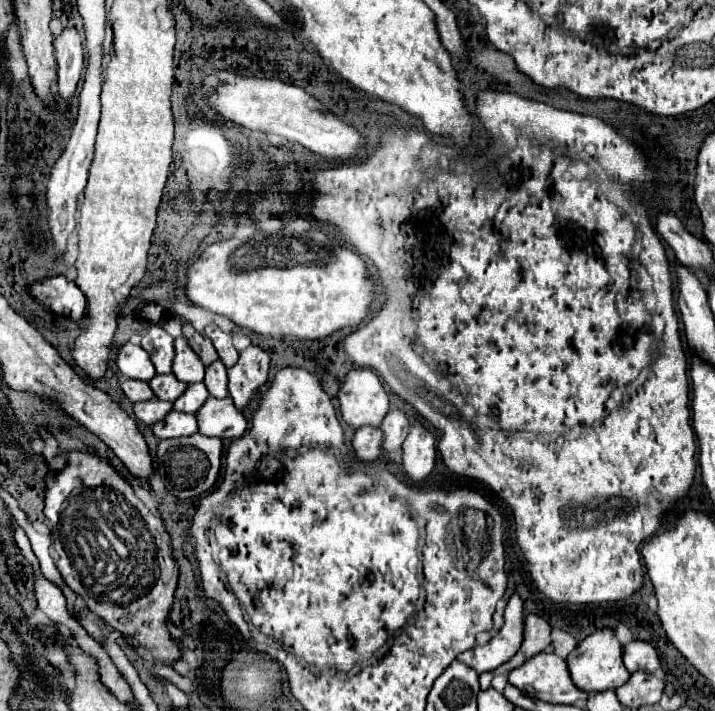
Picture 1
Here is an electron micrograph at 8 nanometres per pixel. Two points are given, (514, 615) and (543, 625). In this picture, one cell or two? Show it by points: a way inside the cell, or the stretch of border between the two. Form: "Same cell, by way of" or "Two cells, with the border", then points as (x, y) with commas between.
Two cells, with the border (480, 675), (483, 672), (495, 670), (495, 668), (504, 664), (507, 660), (513, 658), (521, 649), (527, 614)

